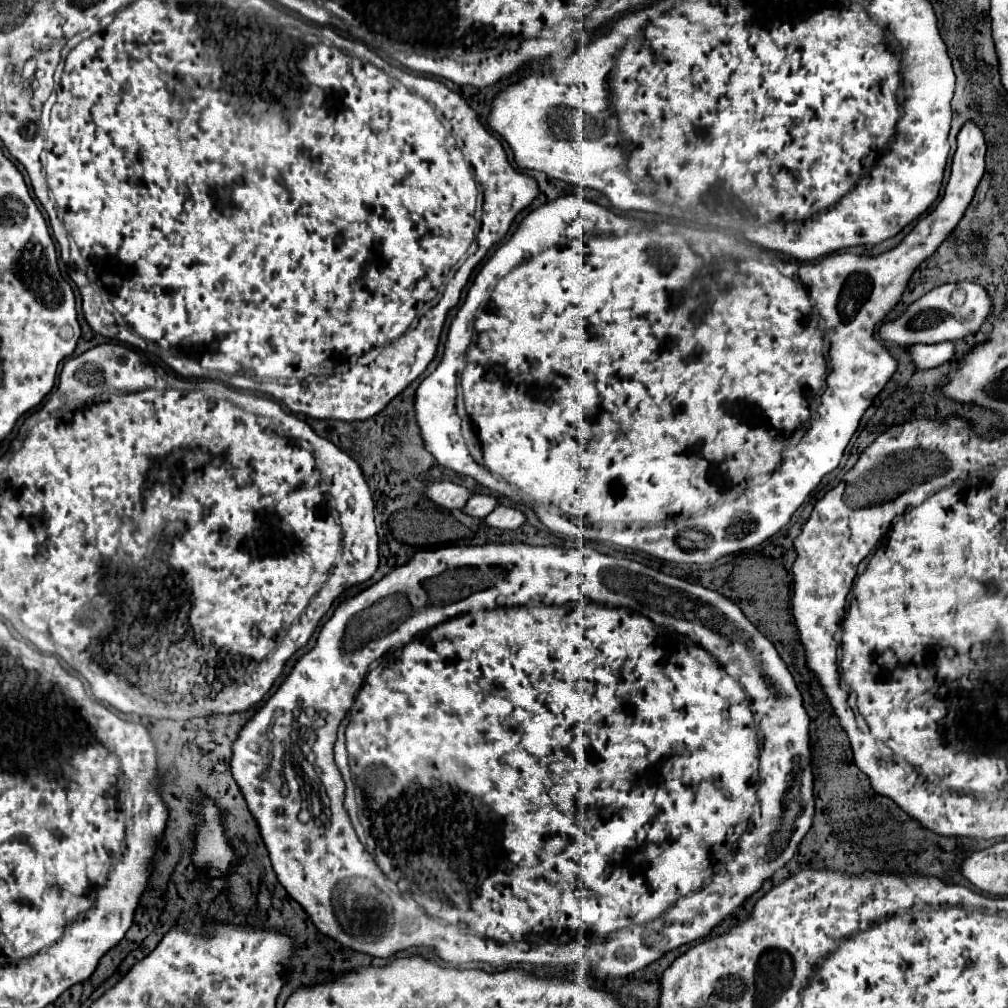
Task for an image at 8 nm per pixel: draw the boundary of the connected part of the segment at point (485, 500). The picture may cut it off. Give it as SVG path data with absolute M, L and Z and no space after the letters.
M472 495L466 505L462 507L462 511L470 517L484 517L488 515L492 509L496 507L496 499L494 497L488 497L488 495Z

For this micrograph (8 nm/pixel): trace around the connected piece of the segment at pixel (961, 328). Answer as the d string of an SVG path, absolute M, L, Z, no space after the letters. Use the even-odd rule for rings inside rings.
M964 281L964 283L942 285L942 287L926 293L918 301L914 301L900 319L884 323L880 327L880 337L884 341L898 343L898 345L914 345L914 343L930 345L930 343L954 341L954 339L962 339L970 333L976 333L980 329L980 325L986 321L986 317L992 313L992 309L994 309L994 303L992 303L988 291L978 283ZM958 289L966 291L966 301L962 305L952 303L952 293Z

